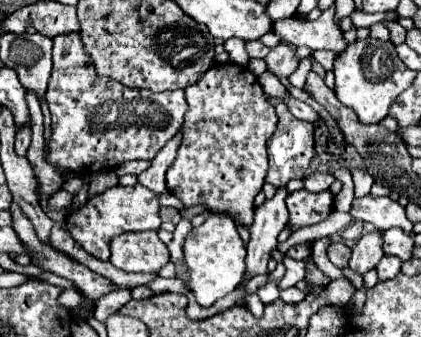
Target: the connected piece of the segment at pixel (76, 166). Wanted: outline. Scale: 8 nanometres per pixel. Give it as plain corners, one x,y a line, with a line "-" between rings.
77,32
59,34
57,38
53,38
53,72
45,98
53,116
51,138
47,142
47,164
53,166
59,174
73,172
79,176
89,176
99,170
113,170
129,160
151,160
167,144
167,140
171,140
179,132
183,114
187,112
183,90
151,92
127,88
119,82
99,78
95,74
91,58
83,50
83,42

